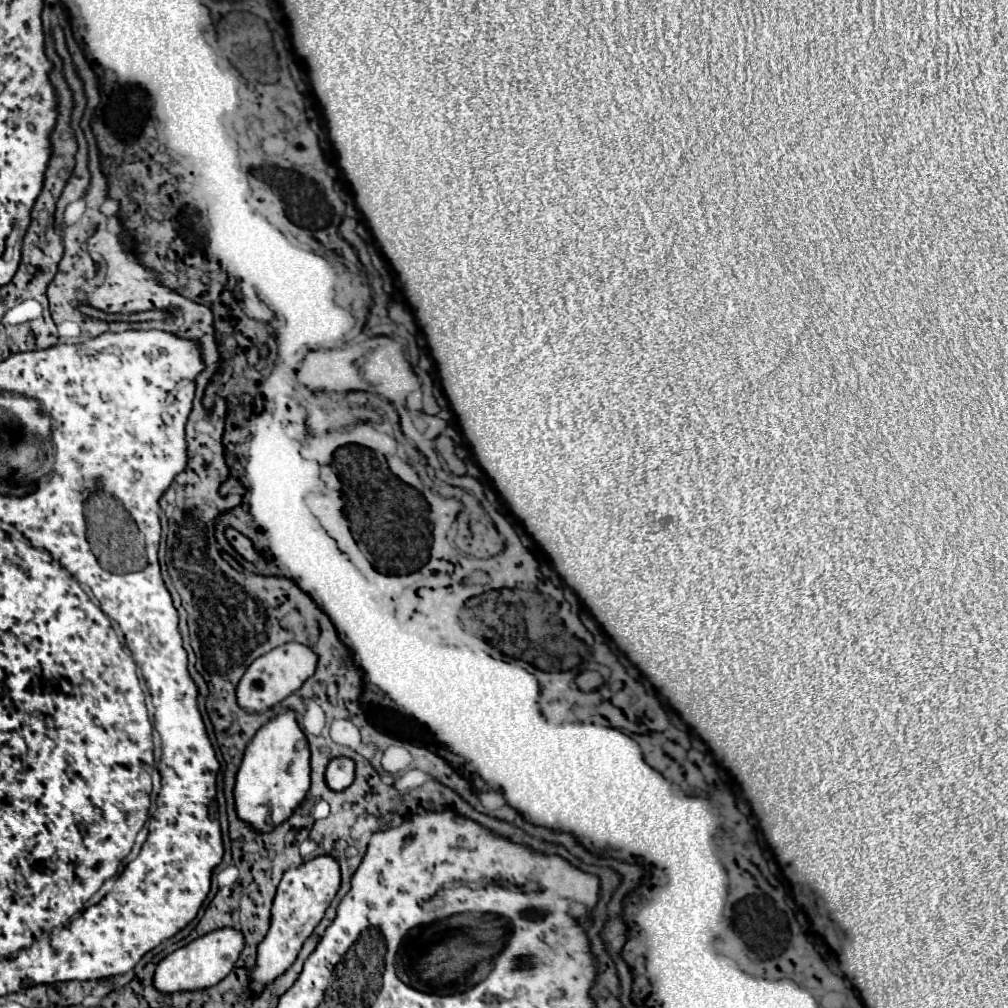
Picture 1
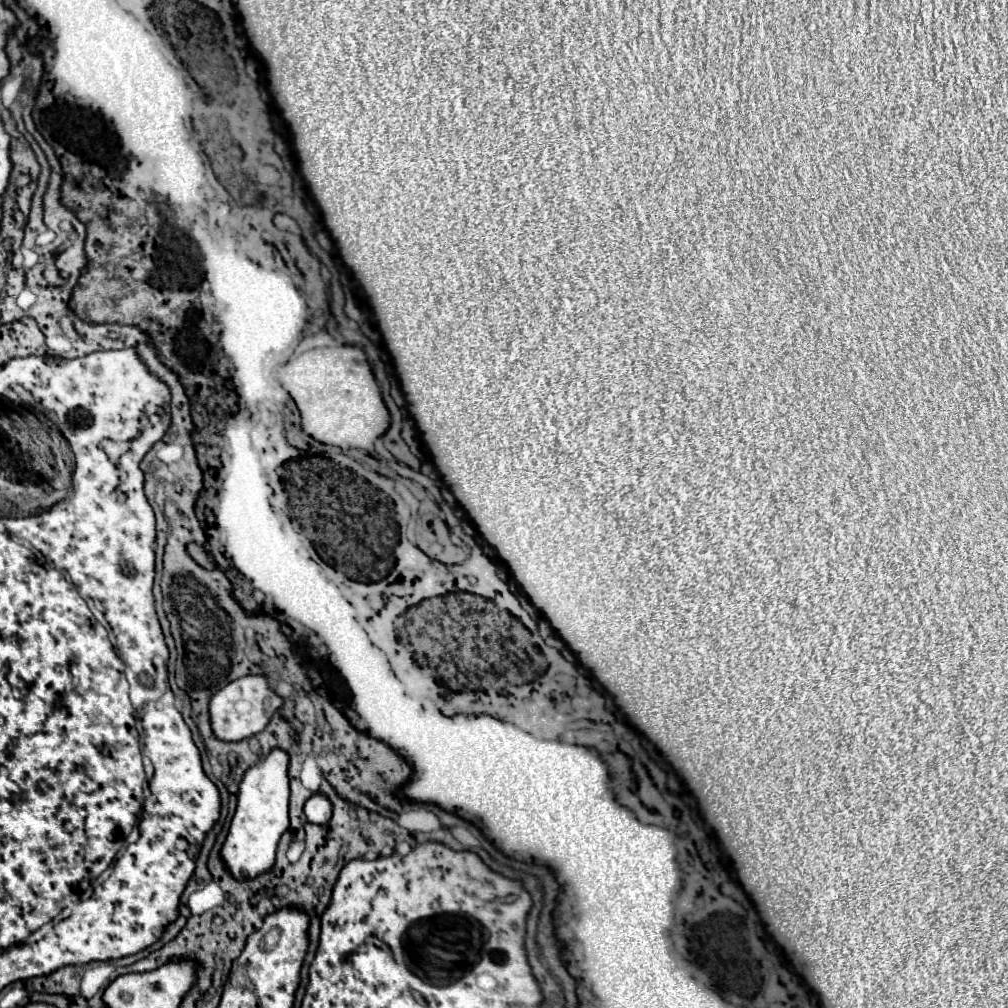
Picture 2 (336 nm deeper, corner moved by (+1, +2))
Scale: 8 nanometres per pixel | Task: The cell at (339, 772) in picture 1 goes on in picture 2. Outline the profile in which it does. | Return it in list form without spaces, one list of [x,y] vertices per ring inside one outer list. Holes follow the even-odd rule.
[[[321,792],[313,794],[307,802],[305,802],[305,816],[309,822],[313,824],[327,824],[329,818],[331,818],[331,812],[333,812],[333,806],[329,802],[329,798]]]

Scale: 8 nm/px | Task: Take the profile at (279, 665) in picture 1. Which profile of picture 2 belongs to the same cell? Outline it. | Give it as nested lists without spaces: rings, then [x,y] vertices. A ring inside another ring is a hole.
[[[247,674],[239,680],[229,682],[211,698],[211,704],[209,704],[211,726],[215,736],[219,736],[219,740],[251,738],[269,724],[269,720],[281,706],[283,706],[283,698],[269,686],[269,680],[265,674]]]

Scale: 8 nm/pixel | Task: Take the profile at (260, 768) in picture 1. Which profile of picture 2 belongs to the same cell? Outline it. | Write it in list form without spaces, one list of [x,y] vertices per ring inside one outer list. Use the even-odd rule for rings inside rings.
[[[273,748],[263,760],[253,764],[241,784],[237,794],[237,810],[231,820],[227,840],[221,848],[221,858],[227,870],[237,880],[255,878],[269,872],[275,864],[275,850],[279,838],[289,830],[289,754],[281,748]]]

